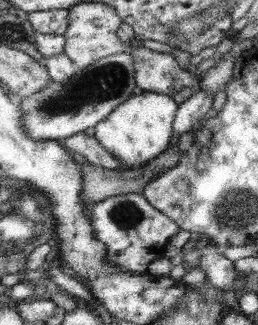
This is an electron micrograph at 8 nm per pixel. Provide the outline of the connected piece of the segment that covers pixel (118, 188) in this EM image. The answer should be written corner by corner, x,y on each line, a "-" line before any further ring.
175,140
164,153
159,154
158,157
153,158
153,160
145,164
136,166
136,168
106,170
101,166
94,166
90,163
86,165
80,164
81,171
83,172
83,203
90,208
95,202
100,202
106,200
106,198
118,196
120,194
128,194
129,192
137,192
140,194
145,189
145,186
147,186
157,174
176,166
178,161
181,160
181,157
182,152

